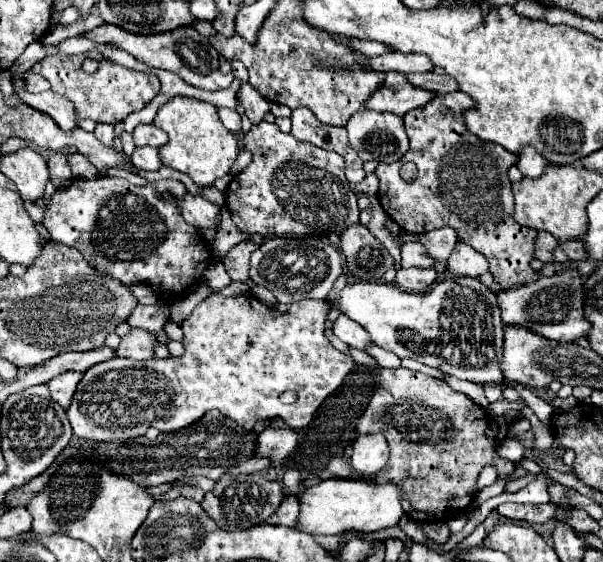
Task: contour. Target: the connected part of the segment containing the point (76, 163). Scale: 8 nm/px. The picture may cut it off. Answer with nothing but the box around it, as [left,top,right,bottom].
[68,154,98,178]

